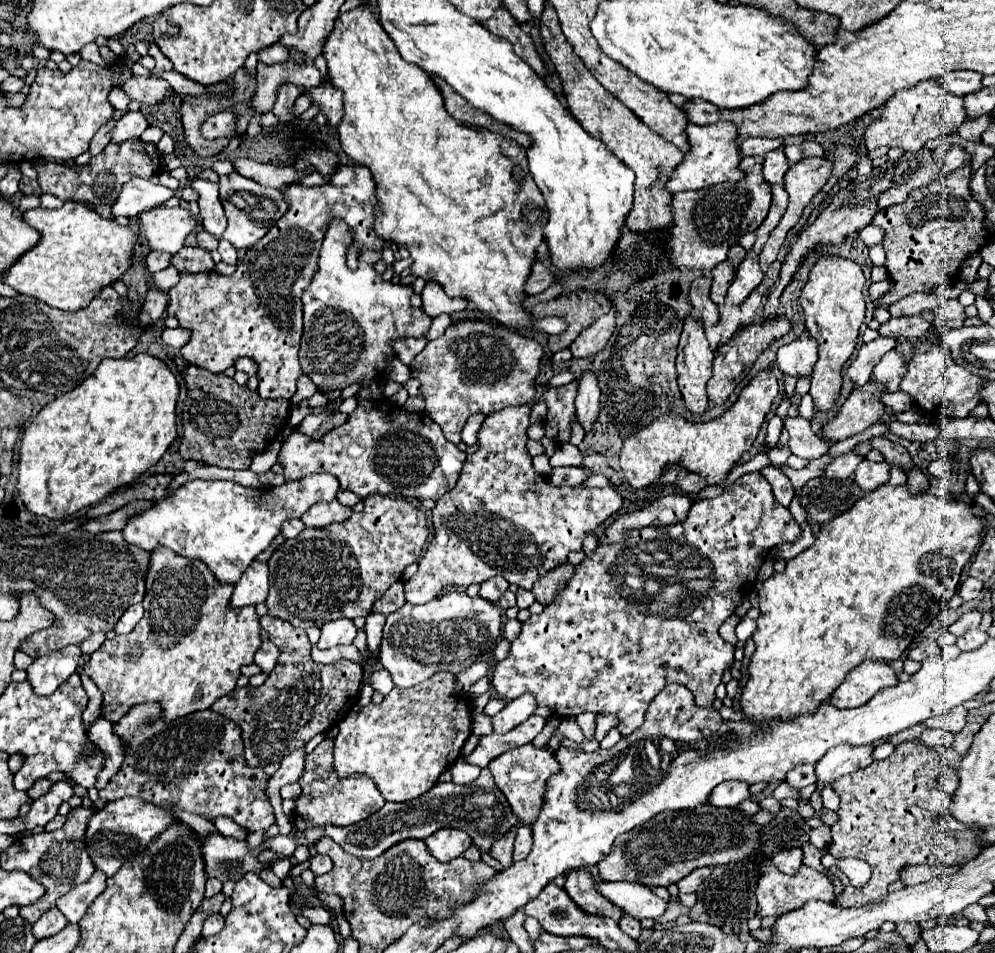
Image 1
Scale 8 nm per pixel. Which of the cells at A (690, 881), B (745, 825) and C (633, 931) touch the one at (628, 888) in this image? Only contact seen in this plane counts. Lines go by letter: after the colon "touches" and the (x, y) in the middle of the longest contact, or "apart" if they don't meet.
A: apart
B: touches (627, 881)
C: touches (631, 916)

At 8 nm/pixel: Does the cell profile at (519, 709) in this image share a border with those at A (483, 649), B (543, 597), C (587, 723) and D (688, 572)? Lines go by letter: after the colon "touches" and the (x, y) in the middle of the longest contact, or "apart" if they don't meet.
A: apart
B: apart
C: apart
D: touches (524, 693)

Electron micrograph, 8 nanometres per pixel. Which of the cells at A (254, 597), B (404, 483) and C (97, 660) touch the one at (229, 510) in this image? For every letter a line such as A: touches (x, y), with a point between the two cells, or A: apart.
A: touches (243, 571)
B: touches (316, 473)
C: touches (194, 559)

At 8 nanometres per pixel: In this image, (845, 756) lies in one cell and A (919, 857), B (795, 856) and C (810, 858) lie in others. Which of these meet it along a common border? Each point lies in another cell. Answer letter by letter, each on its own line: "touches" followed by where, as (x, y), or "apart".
A: touches (853, 771)
B: apart
C: apart

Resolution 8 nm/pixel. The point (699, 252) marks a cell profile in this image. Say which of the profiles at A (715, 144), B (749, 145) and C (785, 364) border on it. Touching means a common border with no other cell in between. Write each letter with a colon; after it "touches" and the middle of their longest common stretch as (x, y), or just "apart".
A: touches (717, 183)
B: touches (752, 155)
C: apart

